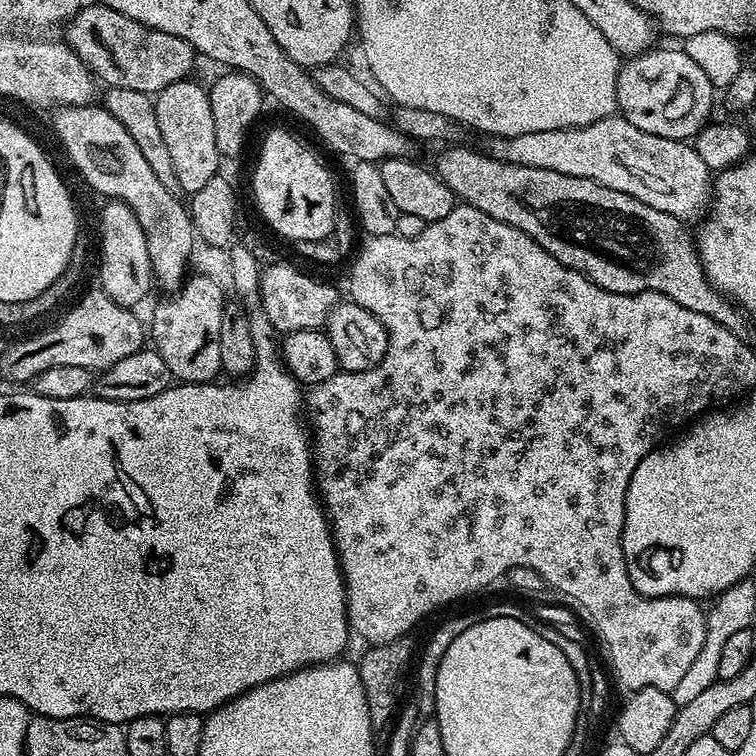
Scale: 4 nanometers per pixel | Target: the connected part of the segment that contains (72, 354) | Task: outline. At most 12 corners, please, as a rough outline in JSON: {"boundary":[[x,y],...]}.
{"boundary":[[81,295],[56,332],[12,351],[8,376],[99,374],[145,347],[146,324]]}

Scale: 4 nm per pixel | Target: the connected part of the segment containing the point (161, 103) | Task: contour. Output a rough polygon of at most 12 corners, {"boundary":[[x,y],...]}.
{"boundary":[[205,85],[155,93],[180,192],[221,171]]}

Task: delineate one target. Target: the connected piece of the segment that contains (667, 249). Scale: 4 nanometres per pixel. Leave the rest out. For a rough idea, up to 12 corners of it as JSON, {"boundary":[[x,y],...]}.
{"boundary":[[448,149],[457,201],[614,294],[743,333],[693,233],[590,178]]}

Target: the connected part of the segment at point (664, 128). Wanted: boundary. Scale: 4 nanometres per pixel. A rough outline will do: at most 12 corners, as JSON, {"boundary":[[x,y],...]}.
{"boundary":[[679,47],[623,61],[619,115],[691,141],[709,123],[710,78]]}

